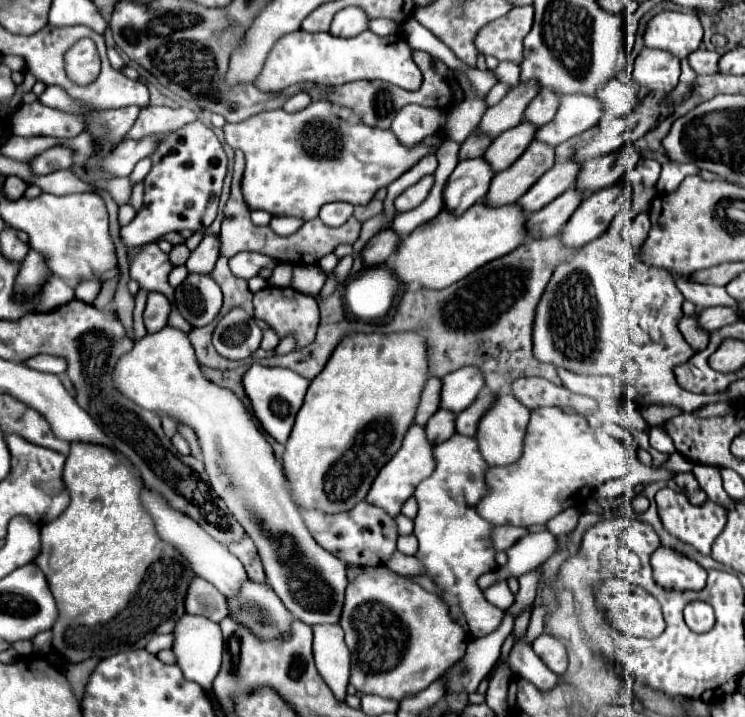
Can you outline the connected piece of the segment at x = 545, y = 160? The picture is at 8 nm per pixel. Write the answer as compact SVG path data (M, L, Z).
M532 142L528 150L508 168L498 172L492 178L490 190L486 194L486 202L490 206L502 206L510 202L518 202L534 182L554 166L554 148L544 142Z

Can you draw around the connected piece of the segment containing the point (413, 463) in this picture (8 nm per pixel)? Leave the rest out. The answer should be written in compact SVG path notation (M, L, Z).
M412 424L404 442L402 442L402 448L398 450L398 454L394 454L394 458L378 472L378 478L374 480L370 494L366 496L366 502L384 508L390 516L398 516L402 504L414 494L416 486L434 472L436 462L434 462L432 448L434 448L434 444L426 438L426 426Z

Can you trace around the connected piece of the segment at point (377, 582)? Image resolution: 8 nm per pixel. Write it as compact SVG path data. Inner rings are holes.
M386 566L364 568L364 572L348 584L340 626L346 632L346 644L352 652L350 684L362 694L378 694L392 700L402 700L408 694L428 688L464 656L468 644L466 632L452 620L446 602L438 598L438 594L426 592L418 582L408 580Z

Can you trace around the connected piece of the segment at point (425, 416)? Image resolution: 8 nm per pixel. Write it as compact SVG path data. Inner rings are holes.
M430 378L426 382L426 386L424 386L422 400L420 400L420 406L418 406L414 422L418 422L418 424L428 422L430 416L436 414L438 402L440 402L440 392L442 392L442 380L440 378Z

